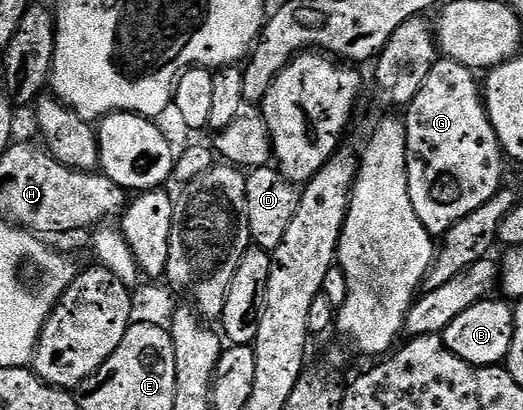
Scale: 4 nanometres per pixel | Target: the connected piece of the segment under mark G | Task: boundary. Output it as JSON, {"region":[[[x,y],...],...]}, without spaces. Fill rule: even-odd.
{"region":[[[441,57],[430,68],[430,76],[418,88],[418,96],[406,107],[402,121],[406,128],[406,160],[408,161],[408,187],[410,204],[418,212],[418,220],[433,236],[443,236],[458,220],[470,216],[486,200],[490,200],[502,188],[506,155],[500,149],[500,141],[488,119],[488,109],[484,107],[481,83],[470,68],[454,60]]]}

